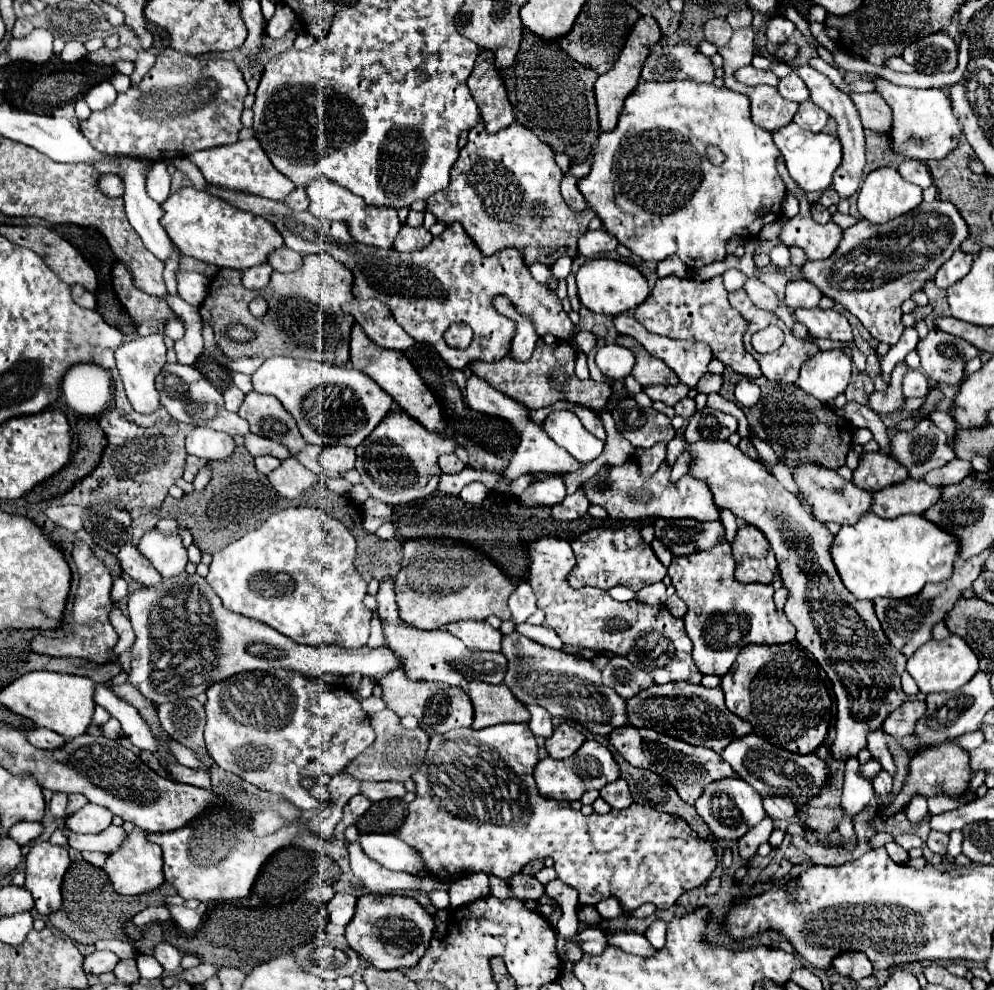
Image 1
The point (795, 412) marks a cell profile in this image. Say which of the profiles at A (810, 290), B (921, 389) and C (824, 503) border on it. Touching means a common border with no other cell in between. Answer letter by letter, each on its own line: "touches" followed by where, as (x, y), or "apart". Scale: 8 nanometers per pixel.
A: apart
B: apart
C: touches (815, 463)

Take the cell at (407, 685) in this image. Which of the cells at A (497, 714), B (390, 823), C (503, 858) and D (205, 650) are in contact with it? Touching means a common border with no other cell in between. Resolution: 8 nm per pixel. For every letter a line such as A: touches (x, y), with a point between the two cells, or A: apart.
A: touches (472, 707)
B: apart
C: touches (449, 730)
D: touches (387, 673)

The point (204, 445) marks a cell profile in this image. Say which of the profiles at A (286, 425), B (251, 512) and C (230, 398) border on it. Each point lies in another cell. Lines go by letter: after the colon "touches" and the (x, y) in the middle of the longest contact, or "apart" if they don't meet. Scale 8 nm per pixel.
A: apart
B: touches (226, 457)
C: apart

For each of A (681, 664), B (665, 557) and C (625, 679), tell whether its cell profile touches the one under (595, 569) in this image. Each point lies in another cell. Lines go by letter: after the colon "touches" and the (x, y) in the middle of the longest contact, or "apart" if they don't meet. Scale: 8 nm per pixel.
A: touches (573, 569)
B: touches (656, 556)
C: apart

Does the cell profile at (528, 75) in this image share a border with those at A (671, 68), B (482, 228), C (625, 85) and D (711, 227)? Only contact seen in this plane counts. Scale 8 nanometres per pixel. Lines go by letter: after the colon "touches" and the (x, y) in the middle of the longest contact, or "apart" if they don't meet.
A: apart
B: touches (536, 135)
C: touches (596, 103)
D: touches (596, 140)

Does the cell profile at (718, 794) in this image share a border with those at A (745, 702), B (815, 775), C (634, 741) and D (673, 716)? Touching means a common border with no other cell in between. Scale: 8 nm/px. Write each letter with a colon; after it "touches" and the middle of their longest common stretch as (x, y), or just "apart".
A: apart
B: touches (750, 785)
C: touches (710, 783)
D: apart

